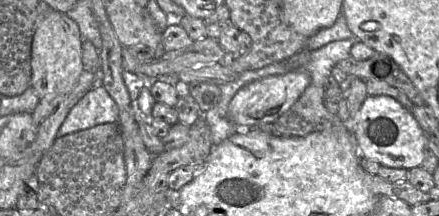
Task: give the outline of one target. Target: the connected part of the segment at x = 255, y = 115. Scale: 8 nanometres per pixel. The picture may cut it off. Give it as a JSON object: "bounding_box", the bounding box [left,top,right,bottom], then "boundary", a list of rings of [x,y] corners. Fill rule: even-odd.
{"bounding_box":[228,71,310,129],"boundary":[[[296,71],[258,79],[235,94],[228,107],[229,117],[236,126],[243,129],[273,123],[300,98],[310,84],[308,74]]]}

